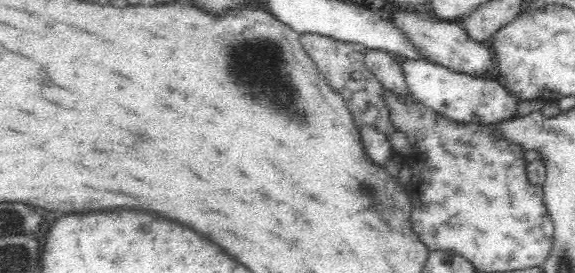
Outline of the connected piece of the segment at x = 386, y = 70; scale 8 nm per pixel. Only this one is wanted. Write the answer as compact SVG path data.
M368 48L365 55L365 65L383 88L402 93L402 95L406 92L407 85L401 63L396 62L390 52Z

